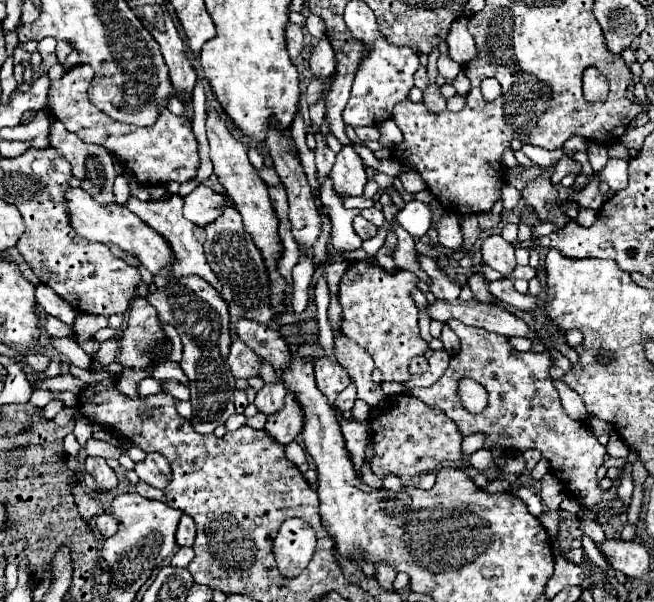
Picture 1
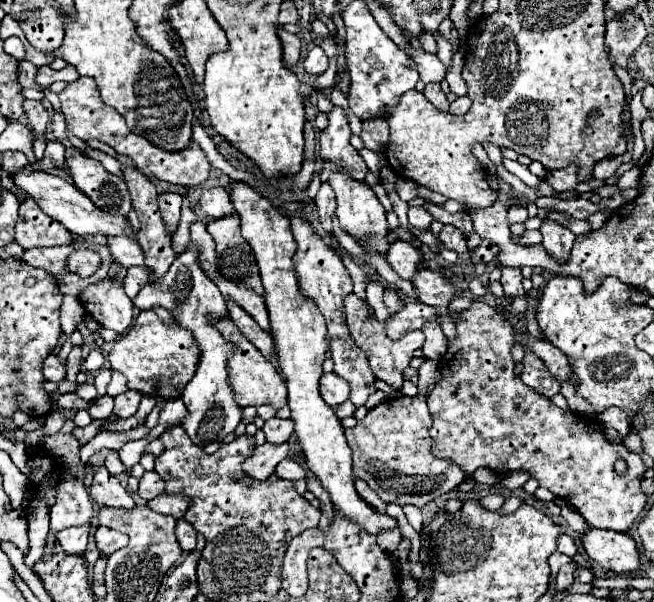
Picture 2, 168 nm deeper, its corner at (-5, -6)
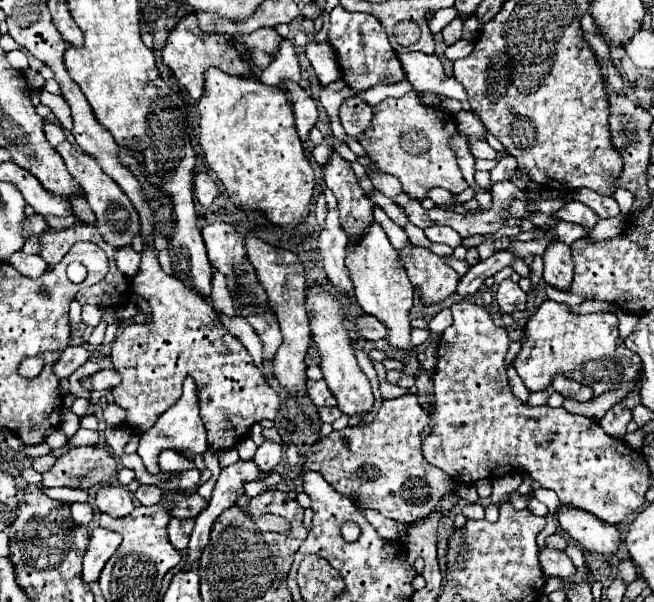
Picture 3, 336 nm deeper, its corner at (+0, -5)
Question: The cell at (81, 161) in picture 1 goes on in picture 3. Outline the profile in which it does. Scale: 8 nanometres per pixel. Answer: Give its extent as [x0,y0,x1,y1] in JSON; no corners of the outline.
[56,141,140,249]

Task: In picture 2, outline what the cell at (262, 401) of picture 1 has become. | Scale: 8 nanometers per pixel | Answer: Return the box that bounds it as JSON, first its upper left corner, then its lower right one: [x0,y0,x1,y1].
[263,416,295,444]

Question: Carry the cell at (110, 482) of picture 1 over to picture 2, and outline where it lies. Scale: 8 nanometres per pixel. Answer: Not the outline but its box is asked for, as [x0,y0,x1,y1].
[89,466,133,508]

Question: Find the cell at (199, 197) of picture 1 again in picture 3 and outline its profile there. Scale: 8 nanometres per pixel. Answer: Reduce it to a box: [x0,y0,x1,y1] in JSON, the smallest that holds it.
[194,171,218,205]

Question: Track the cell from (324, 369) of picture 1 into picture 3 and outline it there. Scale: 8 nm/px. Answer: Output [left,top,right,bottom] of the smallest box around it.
[306,379,336,407]

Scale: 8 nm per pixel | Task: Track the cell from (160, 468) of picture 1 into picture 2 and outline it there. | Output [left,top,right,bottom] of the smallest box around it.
[139,472,165,500]

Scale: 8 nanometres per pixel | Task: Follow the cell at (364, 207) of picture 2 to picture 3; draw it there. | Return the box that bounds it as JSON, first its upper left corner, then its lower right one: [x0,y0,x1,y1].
[346,223,420,377]

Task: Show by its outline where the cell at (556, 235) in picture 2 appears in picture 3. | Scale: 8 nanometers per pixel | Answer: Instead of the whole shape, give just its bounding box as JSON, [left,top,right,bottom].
[544,241,574,291]

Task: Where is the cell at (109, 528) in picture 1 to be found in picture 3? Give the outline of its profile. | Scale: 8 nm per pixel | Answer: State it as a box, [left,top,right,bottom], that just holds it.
[82,527,120,583]

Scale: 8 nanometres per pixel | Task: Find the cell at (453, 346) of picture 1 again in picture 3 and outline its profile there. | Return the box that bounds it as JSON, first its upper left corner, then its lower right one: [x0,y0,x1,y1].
[372,205,410,249]

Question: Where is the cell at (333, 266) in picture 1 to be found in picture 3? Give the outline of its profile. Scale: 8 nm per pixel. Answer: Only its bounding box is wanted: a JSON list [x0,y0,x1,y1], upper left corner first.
[306,285,374,415]

